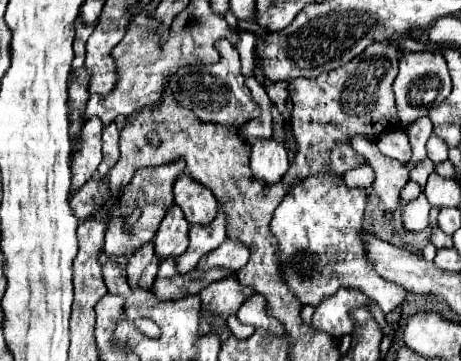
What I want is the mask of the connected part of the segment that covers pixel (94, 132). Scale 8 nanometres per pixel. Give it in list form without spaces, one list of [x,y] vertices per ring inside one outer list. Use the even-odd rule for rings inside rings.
[[[99,117],[87,119],[87,125],[83,127],[81,133],[81,147],[71,155],[71,171],[73,171],[73,181],[71,181],[71,191],[77,191],[83,183],[87,183],[93,173],[97,171],[101,163],[101,131],[103,123]]]

